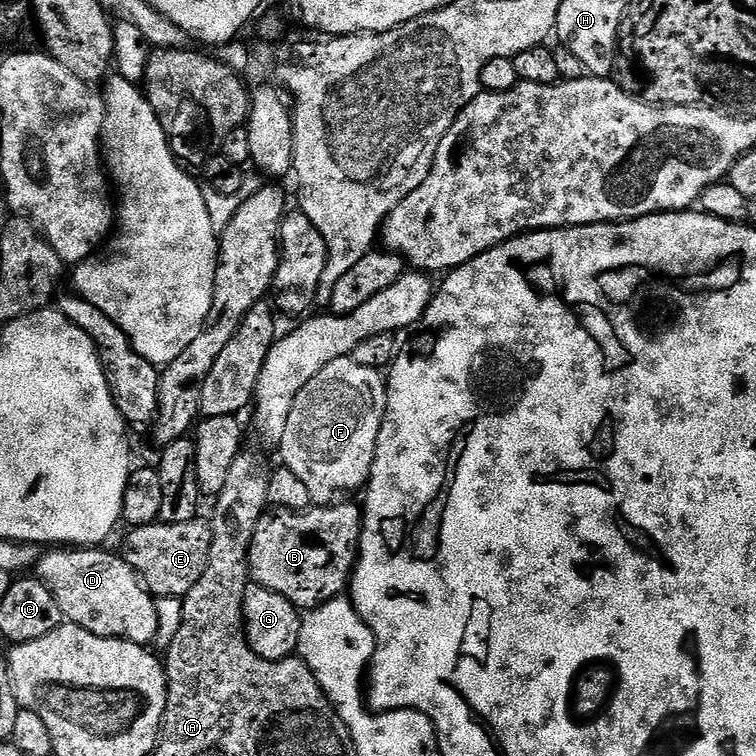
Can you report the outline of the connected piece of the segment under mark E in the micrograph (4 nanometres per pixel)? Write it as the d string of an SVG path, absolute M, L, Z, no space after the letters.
M197 518L177 524L157 522L132 528L129 533L124 540L122 558L143 580L145 588L153 596L183 598L190 590L194 590L194 586L198 586L198 582L202 582L202 576L206 574L210 562L212 546L212 526L207 519Z

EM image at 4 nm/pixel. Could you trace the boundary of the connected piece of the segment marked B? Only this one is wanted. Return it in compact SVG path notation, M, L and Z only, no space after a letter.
M344 503L313 506L302 512L293 512L290 508L269 511L258 522L254 542L250 542L251 579L282 594L301 610L317 608L335 596L345 595L360 555L360 531L364 521L359 503Z

